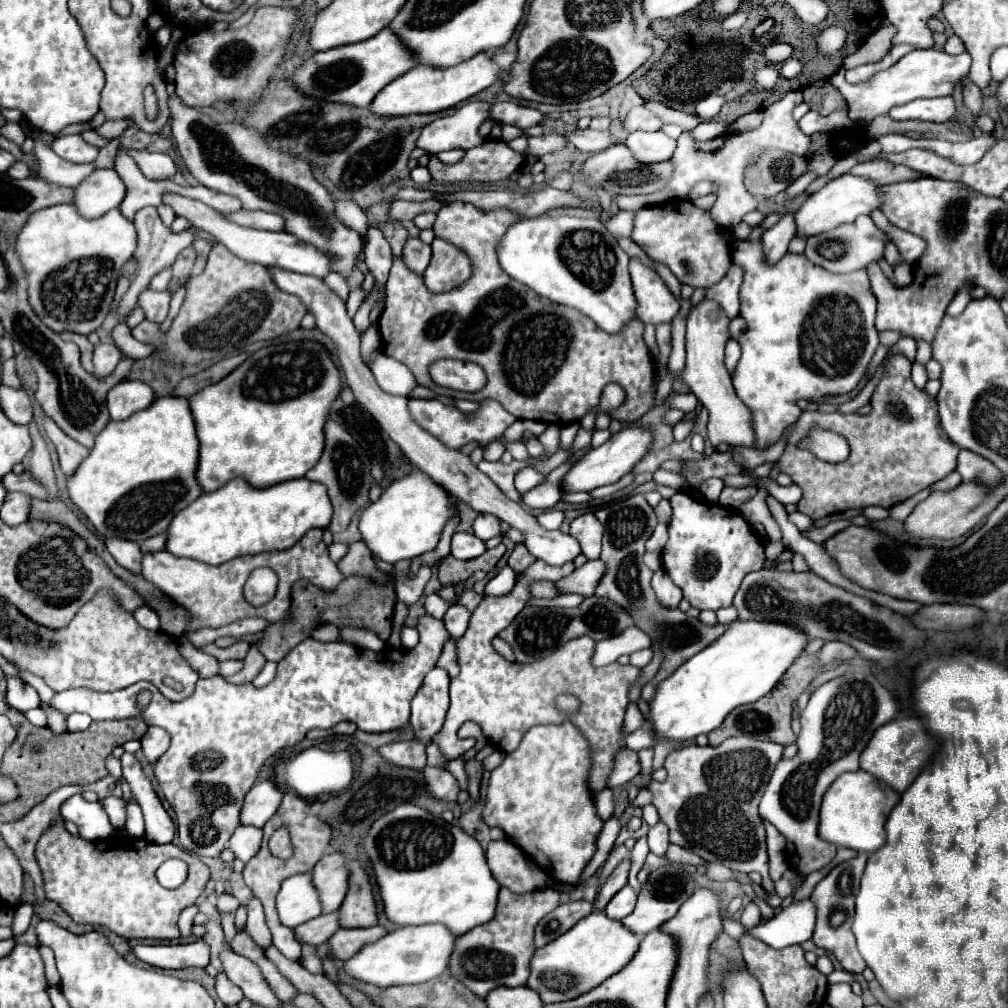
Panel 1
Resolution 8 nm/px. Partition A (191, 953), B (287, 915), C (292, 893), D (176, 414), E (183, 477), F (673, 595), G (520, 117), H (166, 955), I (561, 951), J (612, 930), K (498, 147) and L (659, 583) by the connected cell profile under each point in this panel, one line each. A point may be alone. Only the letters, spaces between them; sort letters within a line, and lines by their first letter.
A H
B C
D E
F L
G
I J
K

